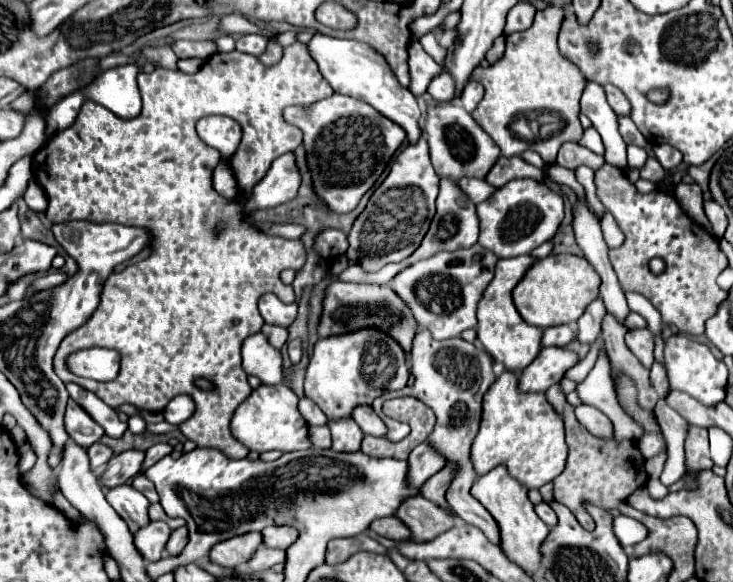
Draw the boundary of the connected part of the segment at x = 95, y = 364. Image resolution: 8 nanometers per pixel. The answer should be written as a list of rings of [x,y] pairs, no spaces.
[[[90,349],[70,357],[70,371],[78,377],[88,377],[96,381],[110,381],[118,375],[118,353],[112,349]]]

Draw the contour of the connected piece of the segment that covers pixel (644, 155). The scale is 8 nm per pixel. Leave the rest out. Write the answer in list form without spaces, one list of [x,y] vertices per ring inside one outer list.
[[[628,145],[628,167],[638,167],[642,169],[644,161],[648,159],[648,151],[638,145]]]

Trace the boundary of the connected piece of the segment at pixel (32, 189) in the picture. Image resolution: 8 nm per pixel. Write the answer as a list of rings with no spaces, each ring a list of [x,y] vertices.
[[[30,179],[30,185],[28,185],[28,189],[26,189],[23,199],[33,211],[45,212],[47,209],[48,200],[46,193],[44,193],[44,189],[42,189],[34,179]]]

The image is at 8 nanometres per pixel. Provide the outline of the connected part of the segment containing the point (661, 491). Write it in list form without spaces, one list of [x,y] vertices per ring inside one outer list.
[[[650,479],[646,486],[653,499],[662,499],[668,494],[668,488],[659,479]]]

